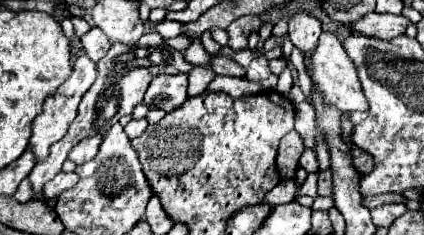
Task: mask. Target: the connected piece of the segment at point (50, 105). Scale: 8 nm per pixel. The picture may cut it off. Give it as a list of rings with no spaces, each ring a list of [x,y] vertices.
[[[84,54],[78,56],[76,62],[74,62],[74,70],[72,70],[72,74],[68,76],[68,80],[66,80],[64,84],[60,84],[58,90],[46,98],[42,112],[40,112],[40,114],[34,118],[34,122],[32,122],[30,148],[32,148],[32,152],[34,152],[34,156],[36,156],[38,162],[46,160],[46,158],[48,158],[48,152],[50,152],[50,146],[52,146],[54,142],[58,142],[60,138],[66,136],[68,126],[70,126],[72,120],[76,118],[76,110],[78,110],[78,104],[80,104],[82,96],[84,96],[86,90],[92,86],[92,82],[96,80],[96,72],[98,72],[98,68],[96,68],[96,64],[94,64],[88,56],[84,56]]]

